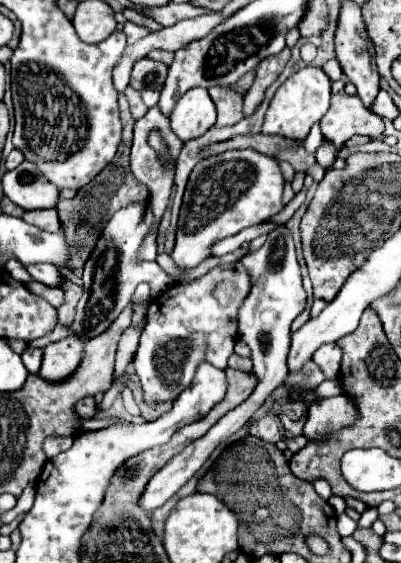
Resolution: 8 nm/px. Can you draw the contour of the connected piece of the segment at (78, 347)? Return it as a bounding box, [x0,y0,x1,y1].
[38,334,84,382]

